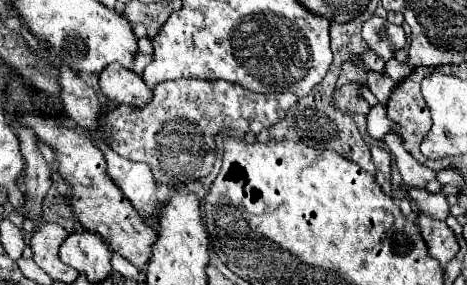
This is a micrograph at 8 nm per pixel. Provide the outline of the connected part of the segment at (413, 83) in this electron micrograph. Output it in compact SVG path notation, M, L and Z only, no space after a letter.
M416 67L416 69L410 73L410 77L406 77L404 81L400 81L400 83L394 87L394 91L392 91L392 95L390 95L388 103L386 103L386 111L388 111L388 117L394 121L394 133L398 133L398 135L404 139L404 149L406 149L412 157L420 159L420 163L426 163L426 167L440 171L440 169L446 169L444 161L430 161L430 159L422 157L422 153L420 153L420 141L426 137L426 133L428 133L430 125L432 125L428 105L424 103L422 93L420 93L420 81L424 79L424 73L430 73L430 69L428 69L428 67Z

